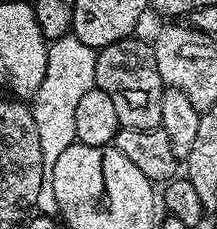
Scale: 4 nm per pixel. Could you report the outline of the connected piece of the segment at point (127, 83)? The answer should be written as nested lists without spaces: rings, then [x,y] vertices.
[[[137,37],[119,39],[96,51],[96,84],[114,101],[121,127],[149,131],[162,123],[164,82],[158,73],[151,42],[143,43]]]

